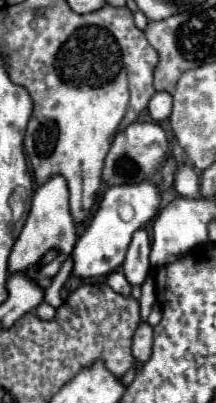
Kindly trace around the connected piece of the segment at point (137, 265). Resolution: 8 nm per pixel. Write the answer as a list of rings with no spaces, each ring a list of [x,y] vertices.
[[[140,229],[134,233],[132,243],[128,247],[128,253],[126,253],[126,259],[122,263],[124,275],[132,285],[144,283],[144,279],[150,271],[148,255],[150,255],[150,239],[148,239],[148,233],[144,229]]]

